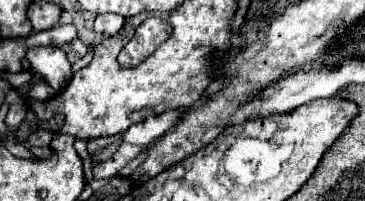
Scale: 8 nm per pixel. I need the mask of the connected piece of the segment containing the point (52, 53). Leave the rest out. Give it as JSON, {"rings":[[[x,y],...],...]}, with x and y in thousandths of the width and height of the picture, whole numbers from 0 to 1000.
{"rings":[[[99,229],[71,249],[71,289],[93,358],[104,358],[153,458],[170,458],[197,388],[192,308],[159,229]]]}

